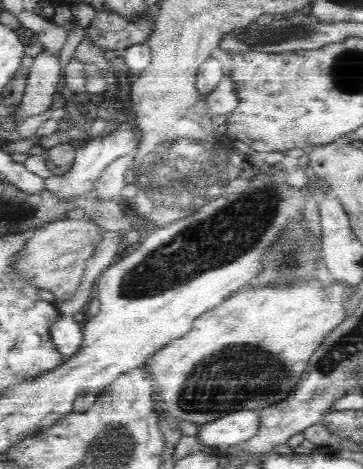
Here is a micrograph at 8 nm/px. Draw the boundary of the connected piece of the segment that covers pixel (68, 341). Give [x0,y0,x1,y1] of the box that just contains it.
[49,313,83,357]

